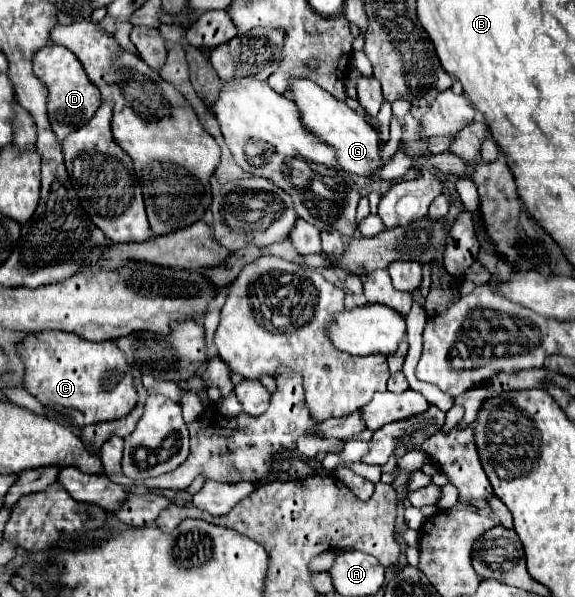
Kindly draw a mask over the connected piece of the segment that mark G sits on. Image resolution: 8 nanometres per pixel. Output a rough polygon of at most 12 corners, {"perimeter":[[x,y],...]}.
{"perimeter":[[308,78],[284,96],[344,172],[382,166],[376,130]]}

